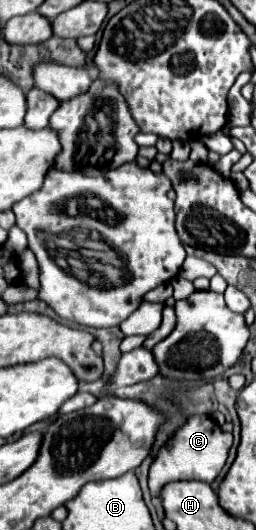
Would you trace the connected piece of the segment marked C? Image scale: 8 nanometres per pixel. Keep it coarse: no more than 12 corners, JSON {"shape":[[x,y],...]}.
{"shape":[[190,416],[150,466],[152,496],[168,482],[212,482],[232,434]]}

